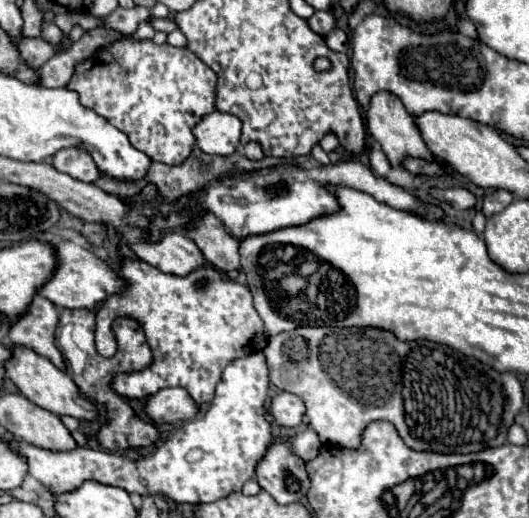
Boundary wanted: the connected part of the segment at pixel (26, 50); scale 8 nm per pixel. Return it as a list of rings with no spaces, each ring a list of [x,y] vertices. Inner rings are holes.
[[[37,37],[37,39],[21,39],[19,53],[21,53],[21,59],[29,67],[37,69],[43,63],[47,63],[47,59],[51,59],[55,55],[55,45],[51,45],[49,41],[45,41],[41,37]]]

